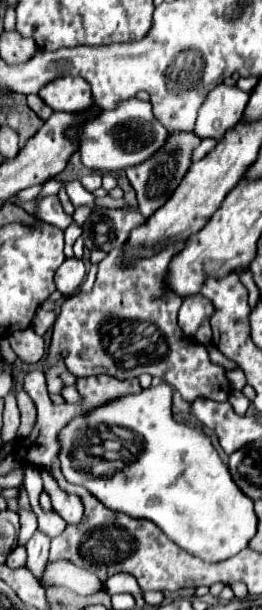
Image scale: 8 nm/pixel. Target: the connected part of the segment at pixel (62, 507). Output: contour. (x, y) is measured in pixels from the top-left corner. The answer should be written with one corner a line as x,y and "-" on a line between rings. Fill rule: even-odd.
41,471
43,477
43,487
51,497
53,509
69,523
69,525
79,525
83,521
83,501
77,495
69,495
59,489
55,477
51,477
49,471

